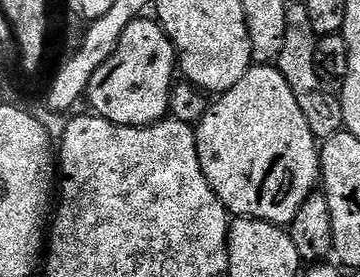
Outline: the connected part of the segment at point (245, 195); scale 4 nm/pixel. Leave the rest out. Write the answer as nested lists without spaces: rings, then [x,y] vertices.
[[[253,65],[233,89],[222,92],[216,99],[219,100],[208,106],[195,127],[197,157],[213,193],[217,193],[232,216],[290,225],[293,217],[297,217],[297,209],[320,186],[321,147],[309,129],[309,121],[305,121],[305,113],[301,113],[301,105],[297,105],[297,97],[293,97],[293,89],[289,89],[289,81],[285,81],[278,66]]]

